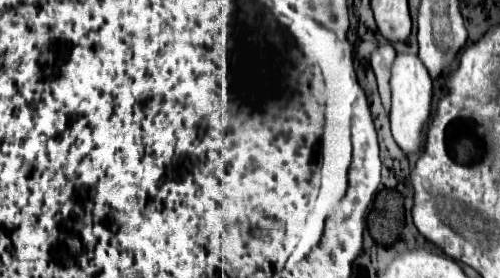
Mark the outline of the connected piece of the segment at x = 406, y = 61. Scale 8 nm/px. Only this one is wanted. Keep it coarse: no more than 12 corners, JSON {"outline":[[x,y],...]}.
{"outline":[[417,55],[391,71],[391,133],[419,153],[433,103],[431,77]]}

